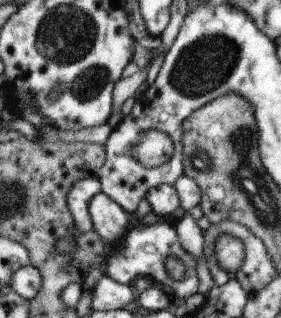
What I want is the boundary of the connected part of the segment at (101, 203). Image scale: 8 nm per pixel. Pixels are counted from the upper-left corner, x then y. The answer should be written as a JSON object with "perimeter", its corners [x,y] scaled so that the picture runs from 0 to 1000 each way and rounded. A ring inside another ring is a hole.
{"perimeter":[[[359,597],[345,610],[331,610],[331,623],[317,629],[317,673],[324,673],[324,692],[331,692],[331,717],[359,742],[374,774],[416,761],[416,748],[431,748],[431,736],[466,704],[459,673],[438,667]]]}

